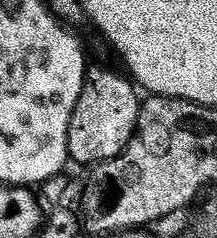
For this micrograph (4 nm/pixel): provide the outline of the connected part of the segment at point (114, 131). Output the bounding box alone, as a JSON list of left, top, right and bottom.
[67,63,141,166]

